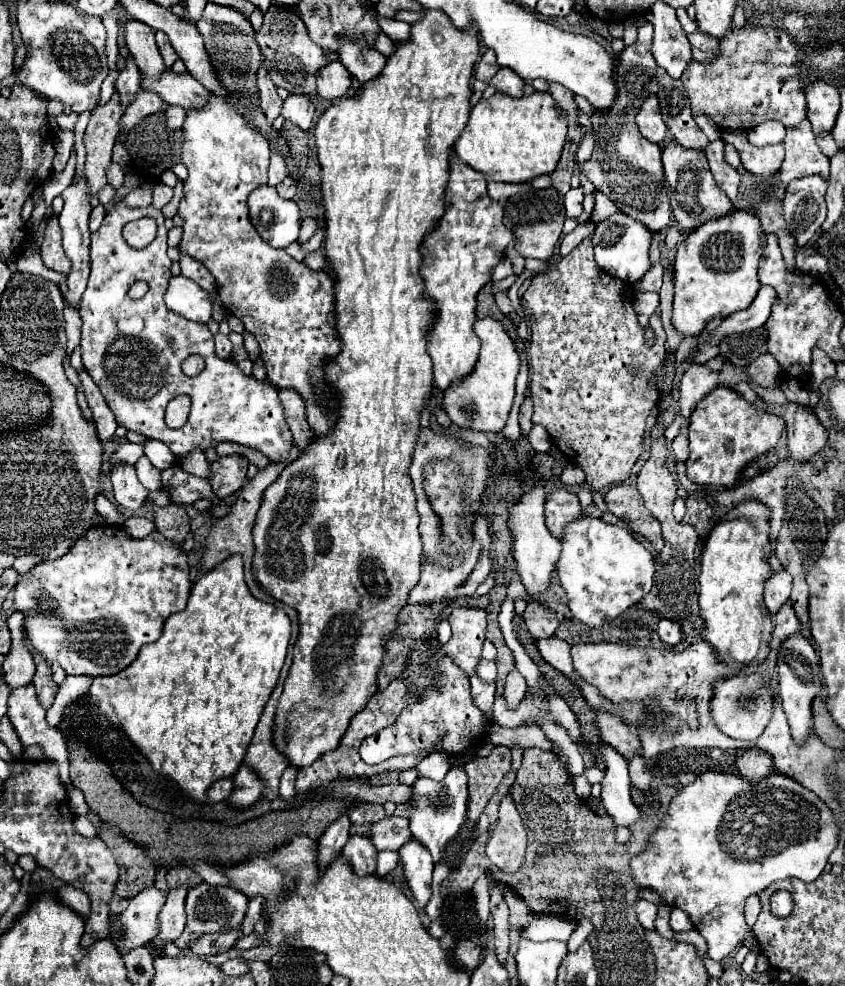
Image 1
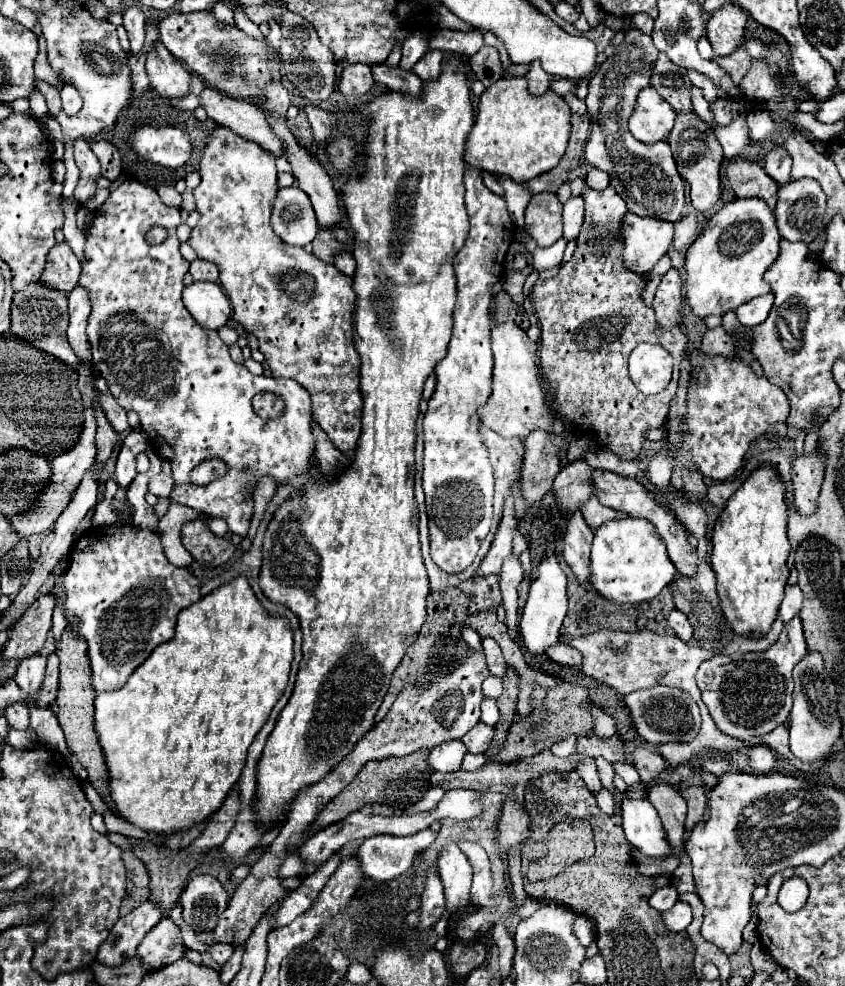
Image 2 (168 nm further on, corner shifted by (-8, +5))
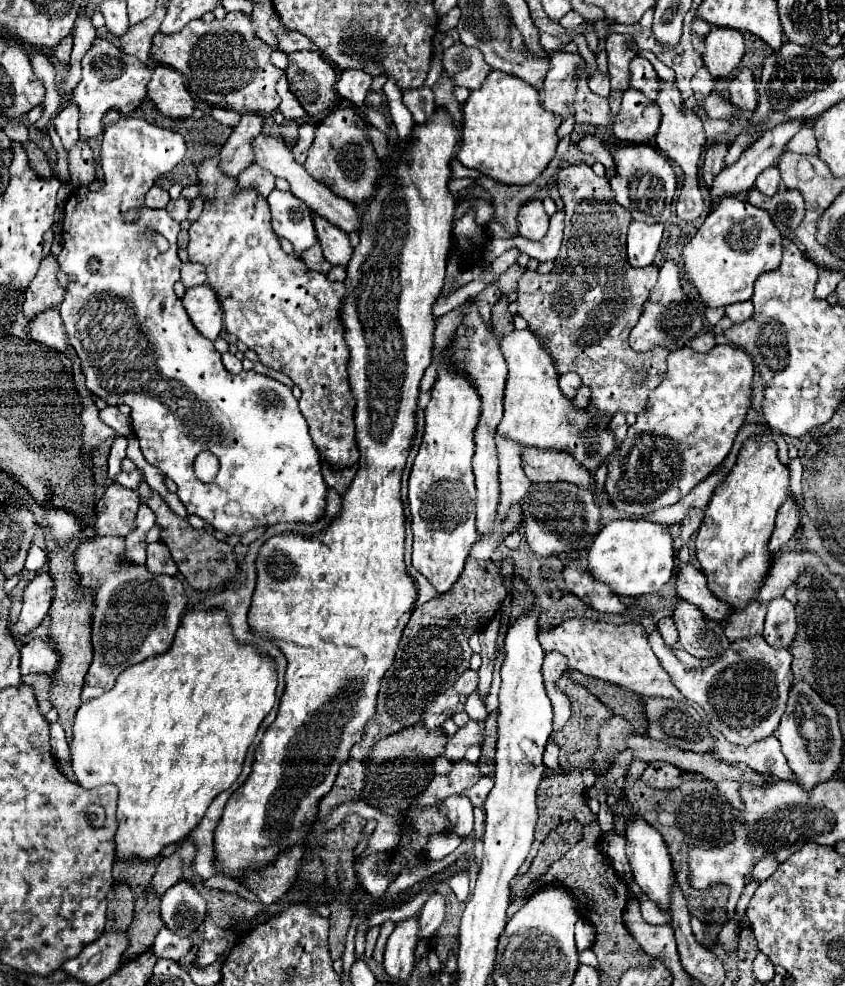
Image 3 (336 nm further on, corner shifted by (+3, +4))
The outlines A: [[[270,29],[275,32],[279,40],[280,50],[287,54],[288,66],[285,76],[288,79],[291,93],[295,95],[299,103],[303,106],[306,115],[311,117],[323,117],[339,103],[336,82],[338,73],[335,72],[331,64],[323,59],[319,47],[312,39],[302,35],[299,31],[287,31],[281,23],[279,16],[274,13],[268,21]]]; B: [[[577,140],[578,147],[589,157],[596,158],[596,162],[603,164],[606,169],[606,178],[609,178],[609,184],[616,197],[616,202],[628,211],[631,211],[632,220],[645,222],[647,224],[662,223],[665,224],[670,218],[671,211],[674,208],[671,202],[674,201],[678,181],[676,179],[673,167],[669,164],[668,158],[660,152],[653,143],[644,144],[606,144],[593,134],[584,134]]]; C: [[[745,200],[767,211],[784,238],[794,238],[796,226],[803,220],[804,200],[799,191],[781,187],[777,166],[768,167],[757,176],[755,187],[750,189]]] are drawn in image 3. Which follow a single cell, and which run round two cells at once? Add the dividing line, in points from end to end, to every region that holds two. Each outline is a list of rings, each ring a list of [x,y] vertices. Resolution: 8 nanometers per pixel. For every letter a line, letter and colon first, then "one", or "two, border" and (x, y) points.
A: two, border (320, 53), (302, 49), (291, 51), (287, 54)
B: two, border (605, 145), (615, 163), (614, 174), (609, 178)
C: two, border (753, 188), (757, 188), (768, 196), (782, 188)

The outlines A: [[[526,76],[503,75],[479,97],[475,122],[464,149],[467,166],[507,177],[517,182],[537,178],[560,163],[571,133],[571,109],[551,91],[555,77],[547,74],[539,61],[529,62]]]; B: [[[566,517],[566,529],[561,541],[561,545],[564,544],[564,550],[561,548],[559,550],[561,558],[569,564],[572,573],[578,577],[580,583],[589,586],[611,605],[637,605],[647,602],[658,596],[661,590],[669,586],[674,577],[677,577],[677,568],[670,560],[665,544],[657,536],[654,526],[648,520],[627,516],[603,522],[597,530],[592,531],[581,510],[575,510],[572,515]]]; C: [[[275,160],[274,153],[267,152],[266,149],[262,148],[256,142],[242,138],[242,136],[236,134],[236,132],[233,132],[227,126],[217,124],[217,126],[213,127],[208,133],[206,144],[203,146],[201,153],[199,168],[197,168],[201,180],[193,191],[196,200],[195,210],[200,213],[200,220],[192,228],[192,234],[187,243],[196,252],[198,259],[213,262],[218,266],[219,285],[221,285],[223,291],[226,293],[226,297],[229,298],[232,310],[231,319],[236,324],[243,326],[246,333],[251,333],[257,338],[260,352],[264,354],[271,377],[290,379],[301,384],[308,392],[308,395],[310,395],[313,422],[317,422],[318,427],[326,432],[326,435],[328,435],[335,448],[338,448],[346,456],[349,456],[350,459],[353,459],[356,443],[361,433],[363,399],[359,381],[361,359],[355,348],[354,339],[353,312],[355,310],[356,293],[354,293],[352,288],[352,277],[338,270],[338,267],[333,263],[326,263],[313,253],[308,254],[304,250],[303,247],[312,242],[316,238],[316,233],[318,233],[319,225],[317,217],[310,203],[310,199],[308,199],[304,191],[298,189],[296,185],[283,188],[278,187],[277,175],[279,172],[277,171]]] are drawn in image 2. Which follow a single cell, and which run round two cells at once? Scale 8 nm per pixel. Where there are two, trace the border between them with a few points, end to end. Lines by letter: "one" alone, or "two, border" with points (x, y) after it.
A: two, border (522, 77), (526, 81), (526, 88), (531, 93), (537, 95), (548, 90), (550, 91)
B: two, border (594, 531), (590, 551), (587, 555), (589, 585)
C: two, border (278, 187), (270, 203), (270, 228), (286, 244), (302, 247)

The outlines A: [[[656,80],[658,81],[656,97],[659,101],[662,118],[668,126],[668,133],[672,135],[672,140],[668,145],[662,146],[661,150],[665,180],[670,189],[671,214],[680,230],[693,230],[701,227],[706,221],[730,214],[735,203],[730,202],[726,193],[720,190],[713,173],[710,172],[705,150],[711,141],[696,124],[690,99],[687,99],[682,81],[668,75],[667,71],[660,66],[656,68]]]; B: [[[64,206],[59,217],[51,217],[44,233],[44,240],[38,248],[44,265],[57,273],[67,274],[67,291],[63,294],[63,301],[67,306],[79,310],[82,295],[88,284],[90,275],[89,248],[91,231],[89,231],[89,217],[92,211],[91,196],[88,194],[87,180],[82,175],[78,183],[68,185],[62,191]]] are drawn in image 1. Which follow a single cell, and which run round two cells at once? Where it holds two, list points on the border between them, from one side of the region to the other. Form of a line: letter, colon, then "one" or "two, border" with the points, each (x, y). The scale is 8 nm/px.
A: two, border (672, 140), (691, 149), (704, 150)
B: two, border (57, 217), (61, 229), (62, 248), (70, 262), (69, 274)

